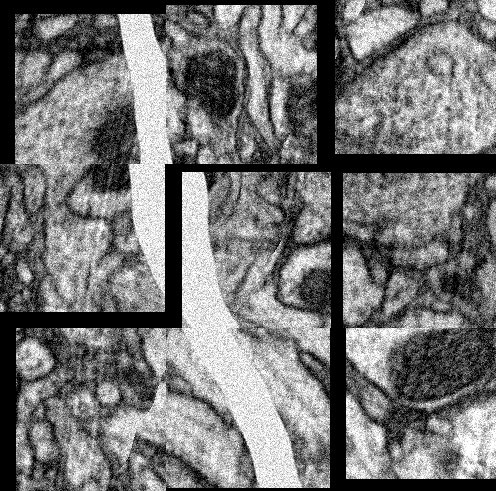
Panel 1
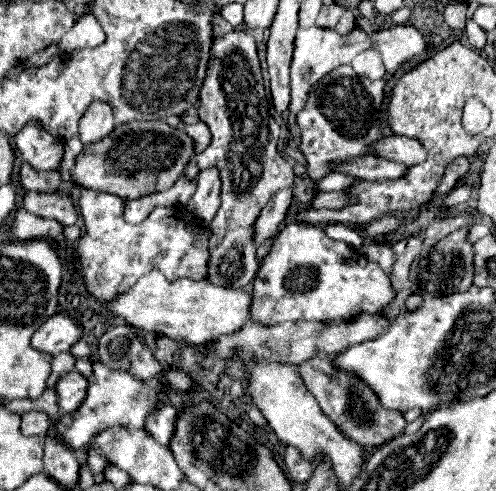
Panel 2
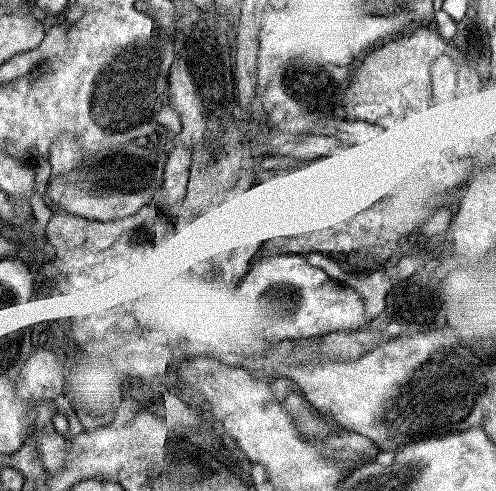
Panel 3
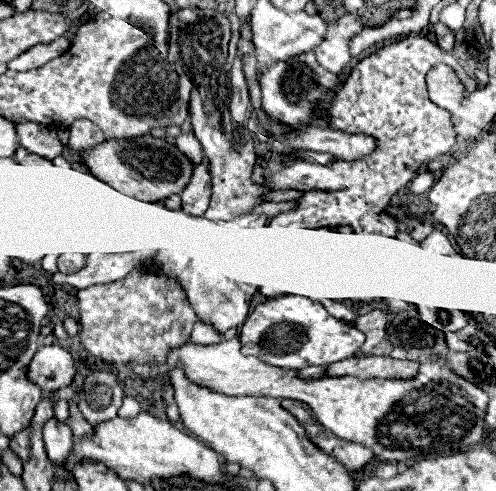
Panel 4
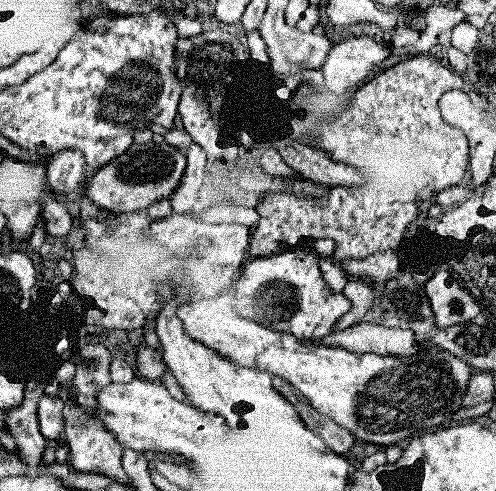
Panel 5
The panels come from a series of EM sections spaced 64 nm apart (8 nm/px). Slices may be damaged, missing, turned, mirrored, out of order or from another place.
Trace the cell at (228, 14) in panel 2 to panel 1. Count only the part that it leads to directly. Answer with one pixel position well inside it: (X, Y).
(179, 36)

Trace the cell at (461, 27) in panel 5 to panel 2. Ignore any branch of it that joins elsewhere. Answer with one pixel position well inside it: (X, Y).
(486, 16)

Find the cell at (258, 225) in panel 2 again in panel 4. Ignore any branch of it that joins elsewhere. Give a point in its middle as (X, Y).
(222, 296)

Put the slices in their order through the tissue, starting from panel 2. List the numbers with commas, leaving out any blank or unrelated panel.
2, 3, 4, 5, 1

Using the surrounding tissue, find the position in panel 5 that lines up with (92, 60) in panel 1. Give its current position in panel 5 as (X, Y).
(96, 28)

